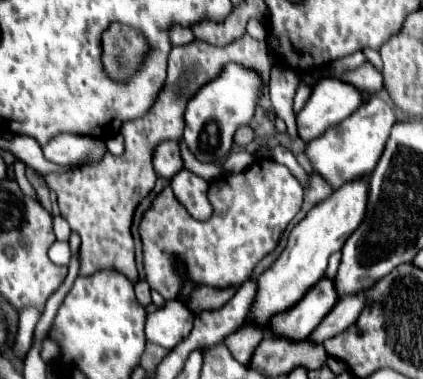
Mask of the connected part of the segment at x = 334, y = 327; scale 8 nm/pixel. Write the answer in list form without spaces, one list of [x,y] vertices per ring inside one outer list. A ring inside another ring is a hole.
[[[356,293],[356,297],[344,297],[344,301],[338,301],[330,313],[320,321],[320,325],[310,333],[308,341],[310,343],[322,343],[324,339],[342,333],[344,329],[348,329],[348,325],[352,325],[352,321],[356,321],[356,317],[360,315],[360,309],[364,307],[364,293]]]

